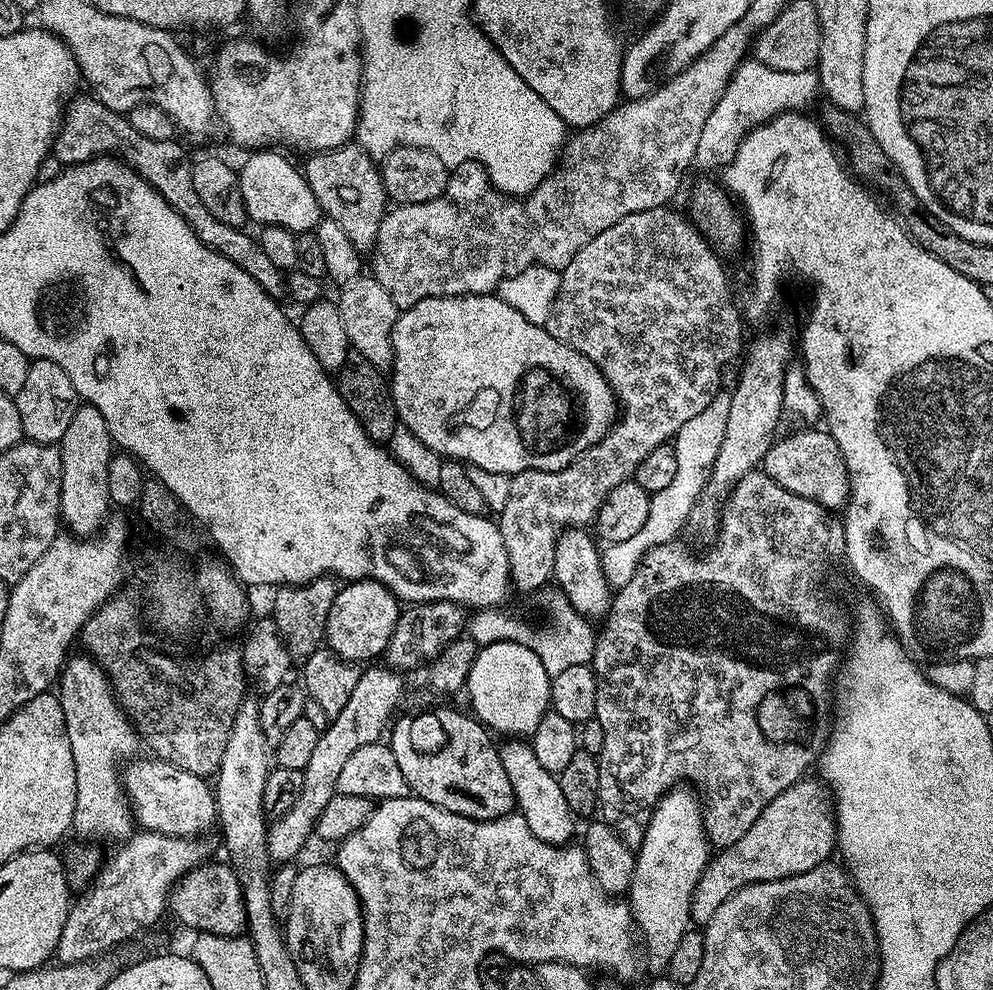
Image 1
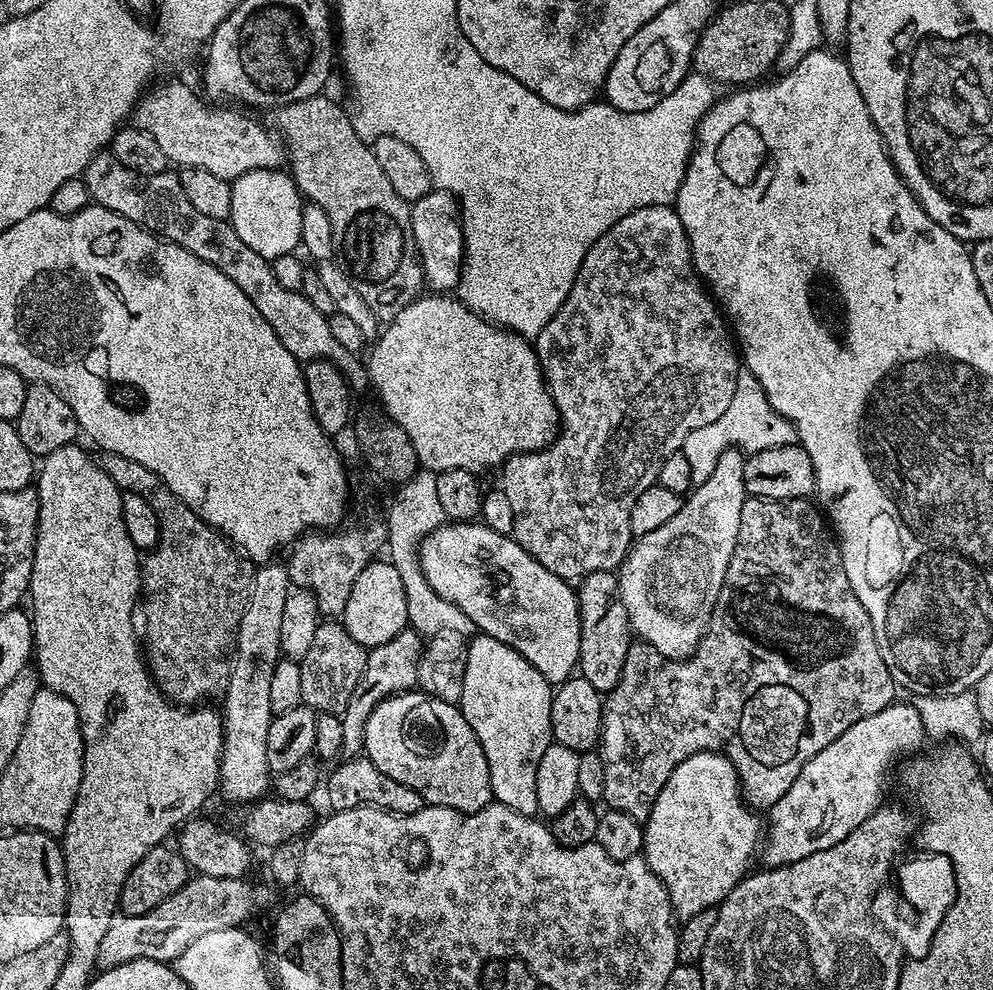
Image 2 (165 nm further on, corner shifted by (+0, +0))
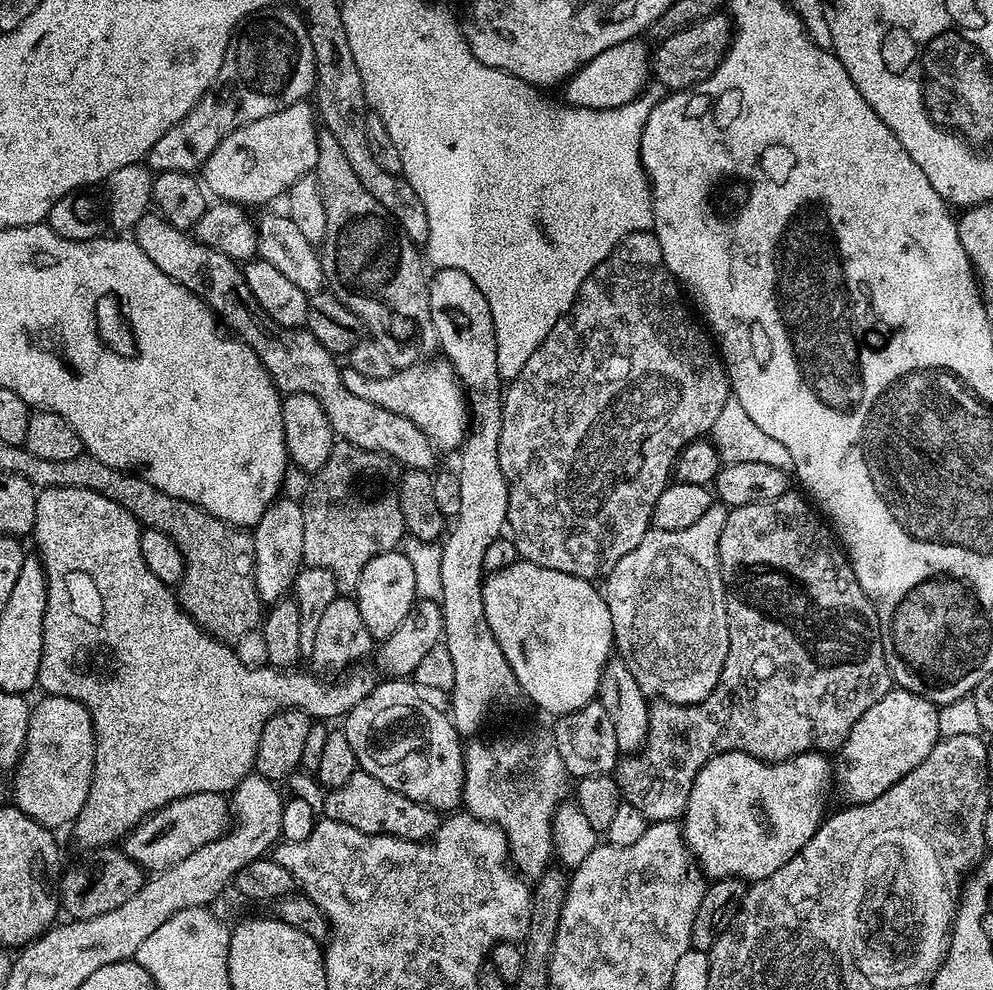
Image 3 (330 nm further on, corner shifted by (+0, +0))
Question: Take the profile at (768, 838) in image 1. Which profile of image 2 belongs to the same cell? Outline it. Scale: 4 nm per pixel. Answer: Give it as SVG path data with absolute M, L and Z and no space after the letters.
M900 703L887 704L878 714L854 722L850 730L842 730L826 750L818 750L818 754L802 766L790 790L767 809L766 831L758 852L759 859L764 859L764 868L802 862L802 858L810 858L810 854L818 854L818 850L838 846L846 834L854 834L854 830L885 803L888 771L896 755L926 740L922 718L914 704Z

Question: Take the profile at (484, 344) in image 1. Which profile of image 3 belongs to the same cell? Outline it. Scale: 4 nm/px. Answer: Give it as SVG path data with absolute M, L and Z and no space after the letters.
M443 358L431 360L412 364L409 368L397 368L384 378L367 377L344 366L340 369L340 377L350 394L358 394L358 398L366 398L366 402L374 402L394 414L402 414L402 418L410 418L410 422L430 438L432 447L444 453L451 448L452 451L459 449L464 443L470 427L470 413L466 393L452 365Z

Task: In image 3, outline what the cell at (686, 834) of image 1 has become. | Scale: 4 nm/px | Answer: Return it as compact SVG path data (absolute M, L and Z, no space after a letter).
M817 751L803 752L788 760L769 762L745 752L720 752L711 756L698 770L690 790L688 805L682 817L684 840L700 871L709 881L736 876L745 882L770 878L774 870L782 870L794 854L814 838L825 819L824 799L834 784L834 768L827 755Z

